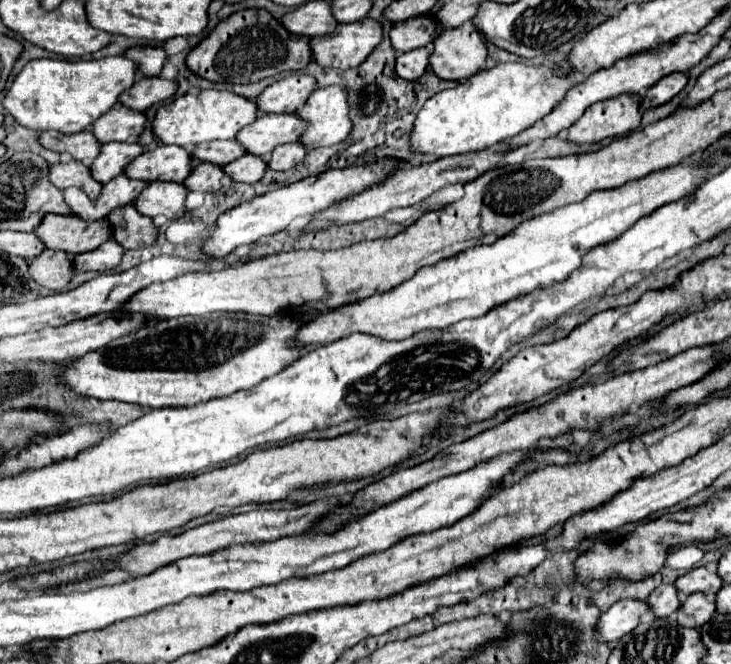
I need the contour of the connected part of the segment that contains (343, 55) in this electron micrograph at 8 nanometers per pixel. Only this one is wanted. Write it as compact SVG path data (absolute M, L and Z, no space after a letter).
M369 17L355 23L339 23L335 33L311 37L311 57L323 67L351 69L361 65L381 41L381 25Z

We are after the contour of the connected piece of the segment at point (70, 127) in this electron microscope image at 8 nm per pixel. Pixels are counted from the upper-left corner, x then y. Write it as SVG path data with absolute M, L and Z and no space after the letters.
M121 55L99 61L33 59L15 77L13 85L5 93L3 107L27 129L55 129L63 135L73 135L89 129L95 119L107 113L107 109L117 103L119 95L135 83L135 77L135 63Z

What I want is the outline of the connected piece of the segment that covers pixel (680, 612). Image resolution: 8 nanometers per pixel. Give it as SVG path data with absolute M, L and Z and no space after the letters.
M695 593L689 595L677 609L677 621L683 627L699 629L703 623L711 619L713 613L715 613L715 603L707 599L703 593Z

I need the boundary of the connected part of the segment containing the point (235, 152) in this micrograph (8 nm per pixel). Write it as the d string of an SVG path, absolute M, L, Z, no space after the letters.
M231 139L231 141L209 141L209 143L203 143L203 145L195 145L191 149L191 157L197 159L197 161L209 161L213 165L227 165L229 161L237 159L245 155L243 147Z

